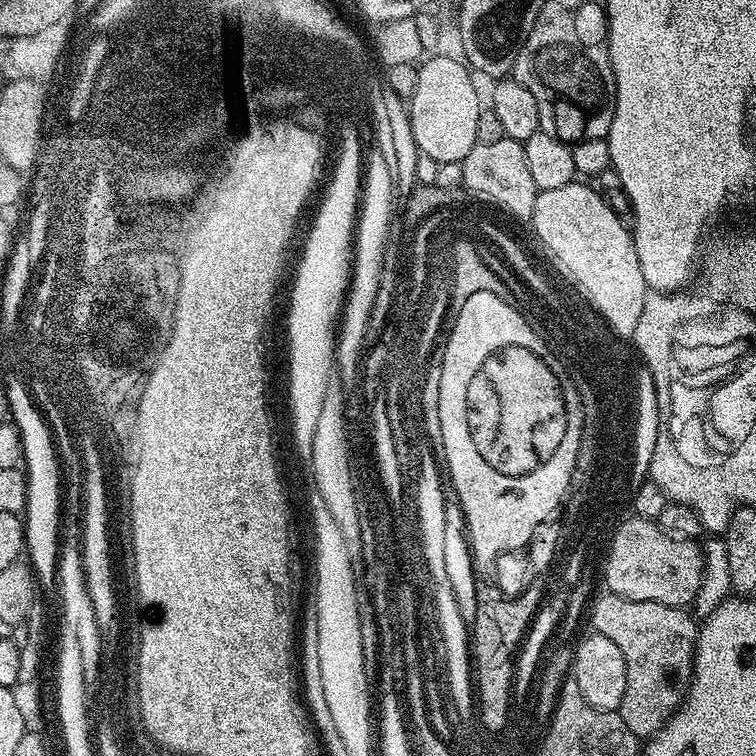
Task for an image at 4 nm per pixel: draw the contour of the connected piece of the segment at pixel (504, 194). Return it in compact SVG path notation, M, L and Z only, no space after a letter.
M504 135L502 142L476 144L462 161L462 187L472 191L478 198L493 200L499 204L501 213L517 216L524 222L531 221L536 187L526 163L526 150L519 140Z

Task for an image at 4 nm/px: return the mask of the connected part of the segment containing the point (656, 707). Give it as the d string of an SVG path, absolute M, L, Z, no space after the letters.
M603 595L592 604L590 628L622 650L622 658L626 658L626 694L618 711L637 738L647 738L671 718L692 683L698 624L693 613L684 608Z

